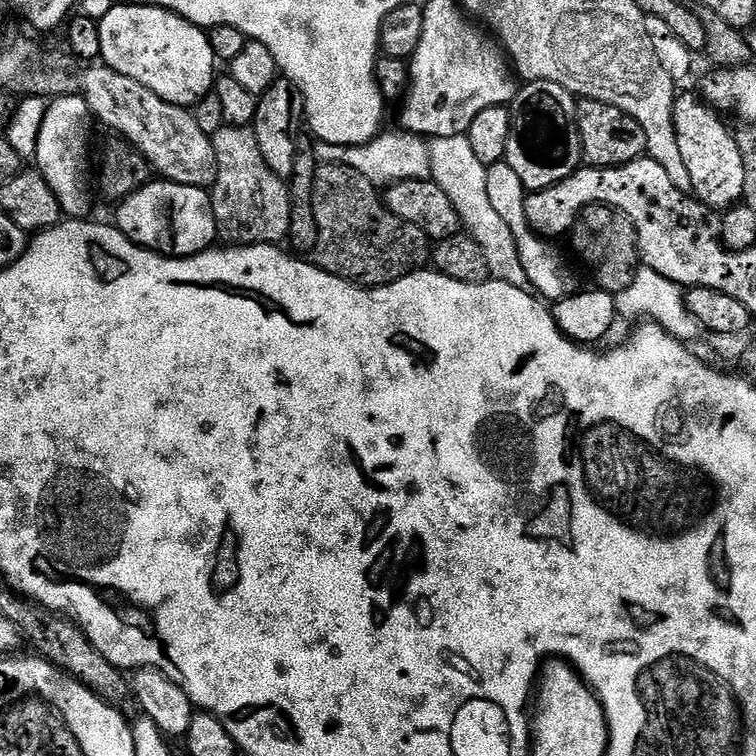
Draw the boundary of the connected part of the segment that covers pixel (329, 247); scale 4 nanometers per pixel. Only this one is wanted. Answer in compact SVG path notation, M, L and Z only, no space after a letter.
M320 164L317 167L312 187L312 205L318 226L314 263L332 276L357 284L360 288L381 288L406 278L411 272L421 271L432 259L434 244L428 235L418 230L418 226L402 222L398 214L390 214L377 185L371 184L365 176L358 174L358 170L350 170L350 166Z

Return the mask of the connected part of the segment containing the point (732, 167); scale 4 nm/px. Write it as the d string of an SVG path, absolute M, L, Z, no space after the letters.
M677 95L674 106L674 130L690 174L691 195L713 210L735 208L746 190L746 169L742 167L742 154L738 154L738 142L733 129L720 121L721 113L696 96Z

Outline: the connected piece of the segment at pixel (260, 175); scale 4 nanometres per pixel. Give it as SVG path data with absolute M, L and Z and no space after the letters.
M225 126L211 138L218 162L216 181L210 189L217 237L228 246L283 245L290 230L292 194L289 185L266 166L255 131Z

